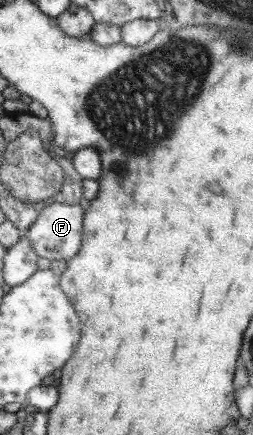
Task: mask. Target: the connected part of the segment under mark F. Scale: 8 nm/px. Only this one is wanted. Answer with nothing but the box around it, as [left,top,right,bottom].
[24,202,83,261]

